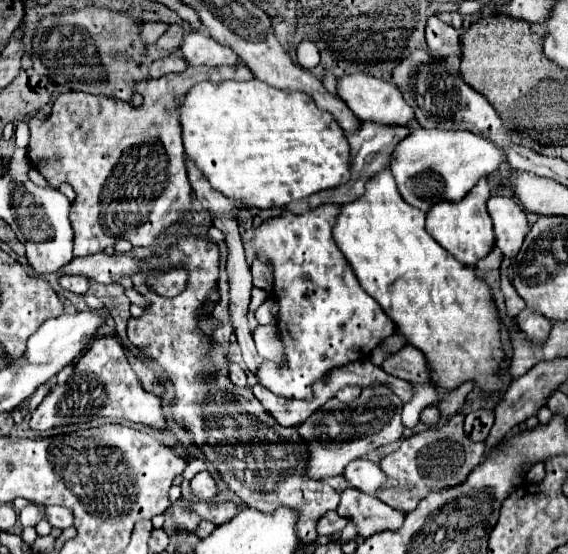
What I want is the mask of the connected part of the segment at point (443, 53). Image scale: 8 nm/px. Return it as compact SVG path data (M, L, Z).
M429 17L425 31L427 31L427 47L435 57L445 59L459 51L457 29L443 23L439 17Z

